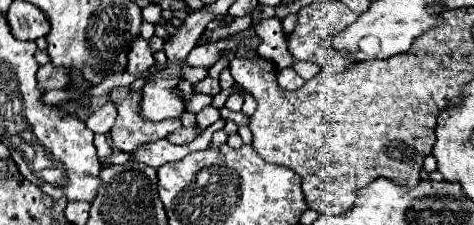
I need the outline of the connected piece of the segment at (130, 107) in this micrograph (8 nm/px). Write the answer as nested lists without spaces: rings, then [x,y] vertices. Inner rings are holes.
[[[112,88],[108,94],[110,102],[118,110],[118,118],[110,130],[112,146],[122,152],[132,152],[144,142],[165,139],[170,132],[182,127],[179,118],[166,119],[160,122],[148,122],[140,116],[140,90]]]

